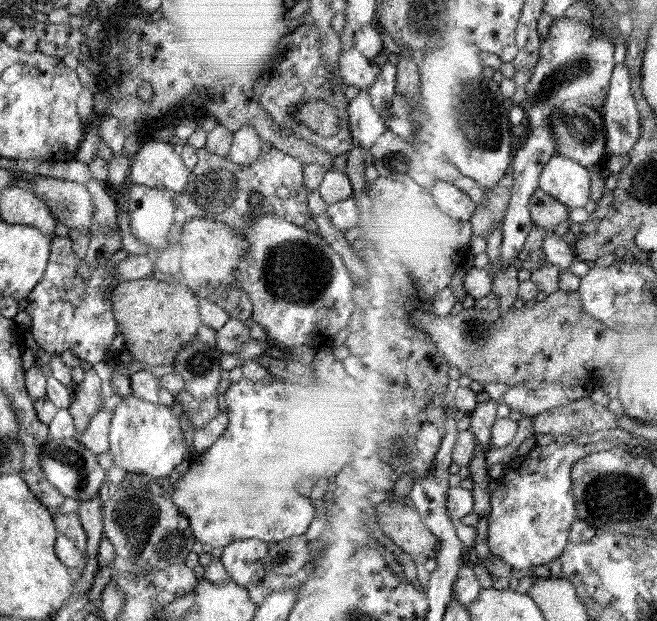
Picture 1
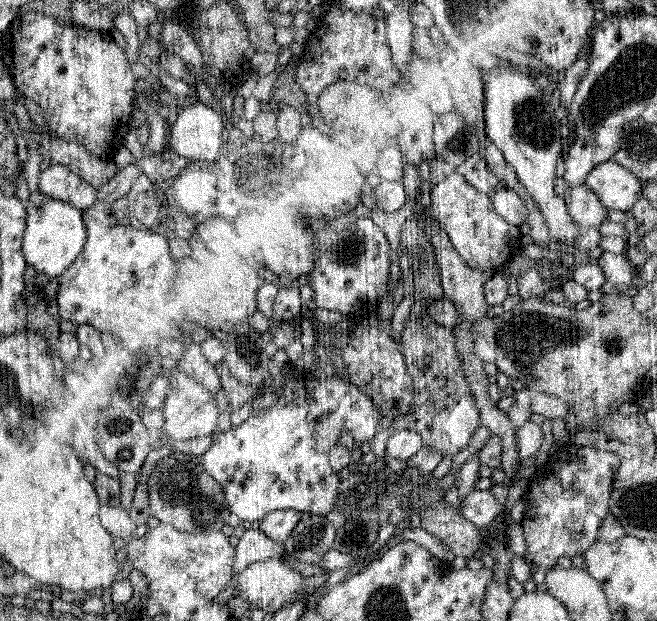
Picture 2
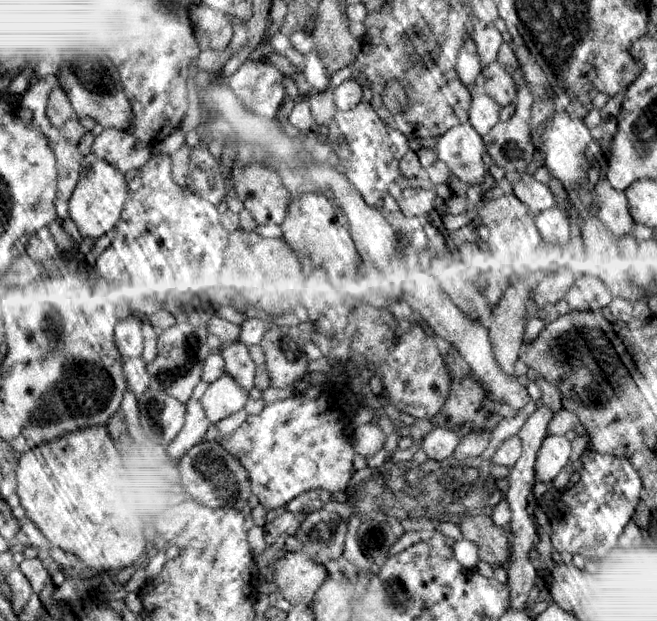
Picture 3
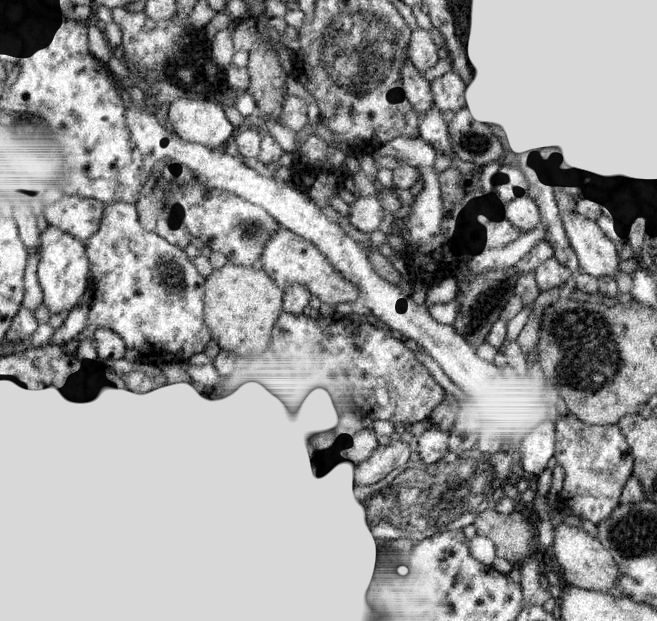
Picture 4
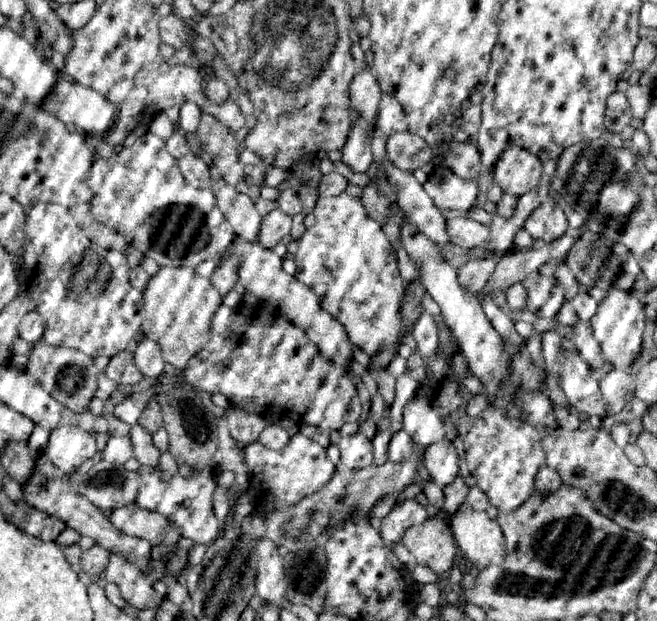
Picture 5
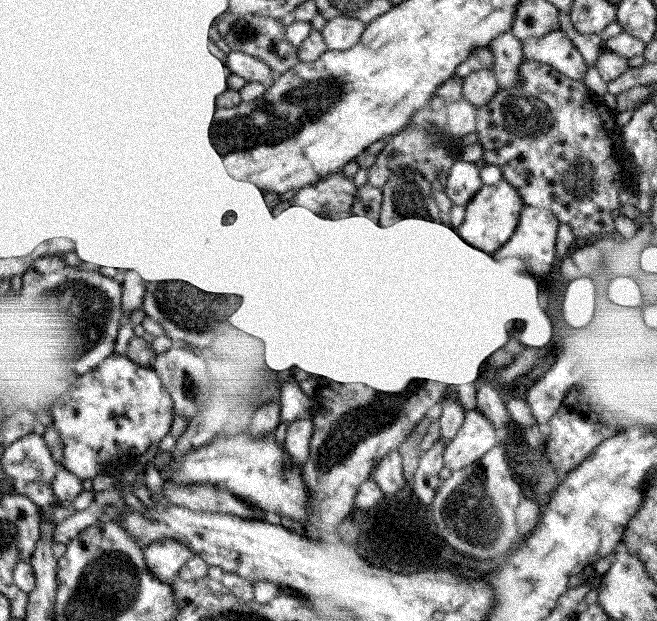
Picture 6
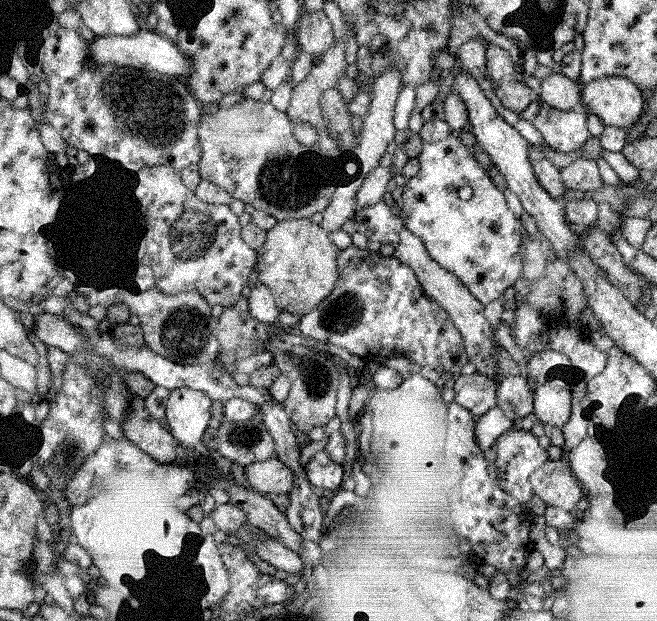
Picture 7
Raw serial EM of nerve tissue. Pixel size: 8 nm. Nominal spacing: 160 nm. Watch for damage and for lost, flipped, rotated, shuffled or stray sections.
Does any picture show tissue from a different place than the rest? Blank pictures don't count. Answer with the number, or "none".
6

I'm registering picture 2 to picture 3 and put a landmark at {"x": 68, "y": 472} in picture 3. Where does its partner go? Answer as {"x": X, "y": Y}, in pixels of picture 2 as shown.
{"x": 39, "y": 510}

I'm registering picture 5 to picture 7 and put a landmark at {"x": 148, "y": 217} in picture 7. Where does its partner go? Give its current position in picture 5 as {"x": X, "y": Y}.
{"x": 37, "y": 261}

